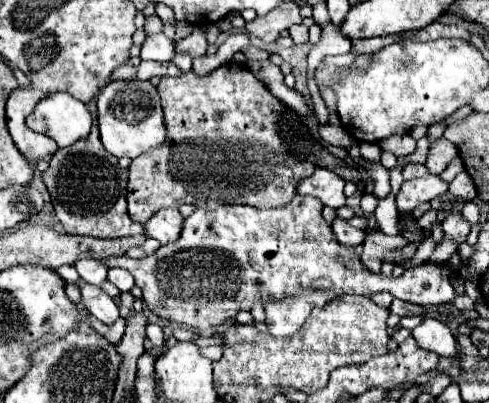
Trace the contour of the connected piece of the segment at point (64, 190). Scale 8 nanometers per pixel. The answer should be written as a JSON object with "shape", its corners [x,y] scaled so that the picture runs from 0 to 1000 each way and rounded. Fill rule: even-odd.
{"shape":[[[190,300],[190,340],[129,365],[104,390],[100,419],[88,429],[88,449],[100,469],[112,533],[137,578],[202,593],[297,583],[297,563],[268,548],[260,529],[260,419],[247,419],[239,390],[211,370],[198,300]]]}

